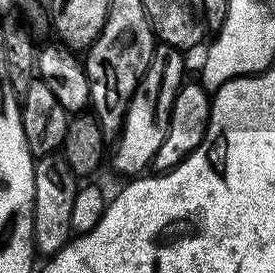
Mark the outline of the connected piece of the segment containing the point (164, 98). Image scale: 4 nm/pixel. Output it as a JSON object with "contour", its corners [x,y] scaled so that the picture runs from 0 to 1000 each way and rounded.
{"contour":[[[593,165],[535,238],[513,326],[495,333],[462,392],[462,432],[425,509],[433,542],[418,553],[418,612],[440,637],[462,641],[447,648],[491,648],[531,630],[520,623],[553,608],[571,546],[585,546],[585,516],[600,516],[636,359],[673,300],[665,201],[662,183]]]}

